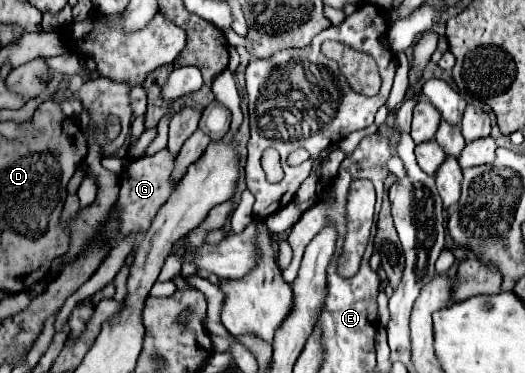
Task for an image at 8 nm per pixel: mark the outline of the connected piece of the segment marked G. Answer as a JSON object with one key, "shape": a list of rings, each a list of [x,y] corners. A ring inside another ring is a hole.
{"shape":[[[167,149],[151,155],[151,157],[143,157],[143,159],[135,159],[127,165],[127,169],[121,173],[121,193],[119,193],[119,221],[121,221],[121,235],[129,235],[131,231],[147,231],[155,211],[159,209],[159,205],[163,205],[169,195],[171,195],[171,171],[173,171],[173,161],[175,155],[171,155]]]}

